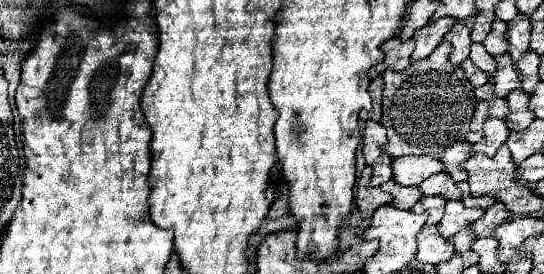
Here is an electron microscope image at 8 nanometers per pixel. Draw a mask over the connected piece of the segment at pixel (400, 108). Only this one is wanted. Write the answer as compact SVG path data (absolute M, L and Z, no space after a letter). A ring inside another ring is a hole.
M442 41L426 59L414 61L404 71L400 73L392 69L384 71L380 123L388 131L388 143L384 151L390 157L404 157L404 155L438 157L452 143L464 141L478 99L464 71L450 63L448 59L450 49L452 45L448 41Z

